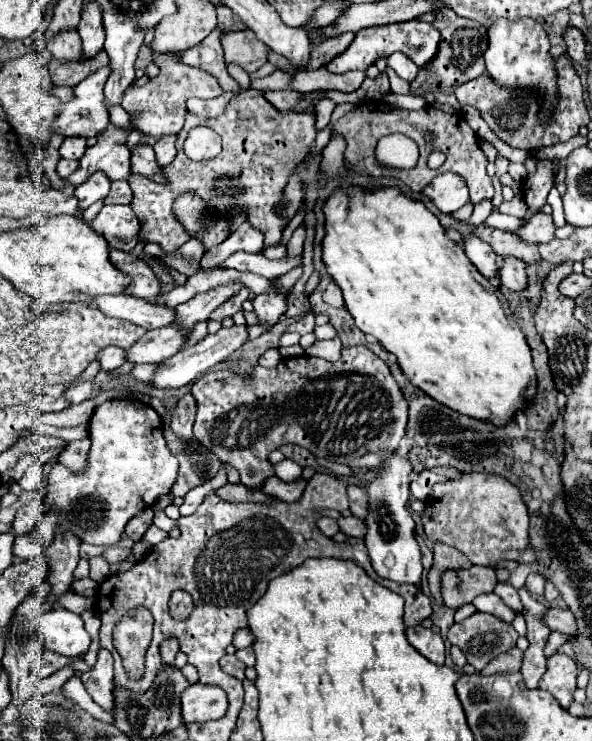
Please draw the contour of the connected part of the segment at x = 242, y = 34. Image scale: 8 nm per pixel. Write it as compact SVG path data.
M250 29L224 33L222 47L226 61L240 65L248 73L260 69L266 63L266 55L270 51L270 47L260 39L256 39L256 35Z

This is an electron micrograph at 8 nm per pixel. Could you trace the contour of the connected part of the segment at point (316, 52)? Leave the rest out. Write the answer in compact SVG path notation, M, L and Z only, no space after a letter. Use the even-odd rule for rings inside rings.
M344 33L344 35L328 37L320 45L314 45L312 53L310 53L308 69L320 69L320 67L324 67L336 55L340 55L342 51L346 51L346 47L350 47L352 39L354 39L354 33Z

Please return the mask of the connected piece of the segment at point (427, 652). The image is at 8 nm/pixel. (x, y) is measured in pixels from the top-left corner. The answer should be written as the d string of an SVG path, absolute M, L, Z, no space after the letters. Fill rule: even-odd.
M422 625L414 629L406 629L406 639L418 653L422 653L432 663L436 665L444 663L444 641L432 629L422 627Z

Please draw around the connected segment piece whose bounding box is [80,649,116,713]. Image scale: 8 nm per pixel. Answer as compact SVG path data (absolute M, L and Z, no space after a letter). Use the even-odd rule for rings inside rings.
M100 649L96 665L94 665L90 671L86 671L86 673L80 675L82 685L86 687L88 695L90 695L104 711L108 711L108 713L114 713L114 711L116 711L112 677L114 677L112 655L110 655L110 651L106 651L106 649Z

